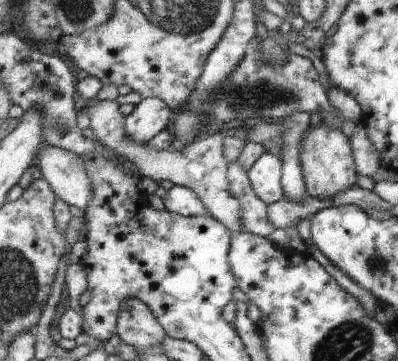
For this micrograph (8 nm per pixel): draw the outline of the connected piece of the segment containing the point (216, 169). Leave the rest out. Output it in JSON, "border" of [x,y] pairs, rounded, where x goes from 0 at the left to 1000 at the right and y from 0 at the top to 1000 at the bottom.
{"border":[[[234,277],[214,307],[229,327],[229,352],[244,385],[299,432],[319,438],[362,485],[394,501],[432,501],[442,515],[482,521],[530,584],[530,596],[573,629],[583,648],[623,643],[616,632],[613,587],[606,557],[583,529],[575,493],[580,452],[565,427],[565,396],[573,368],[548,368],[523,382],[477,393],[442,416],[405,416],[382,407],[372,393],[342,391],[317,357],[319,321],[307,313],[294,277]]]}

